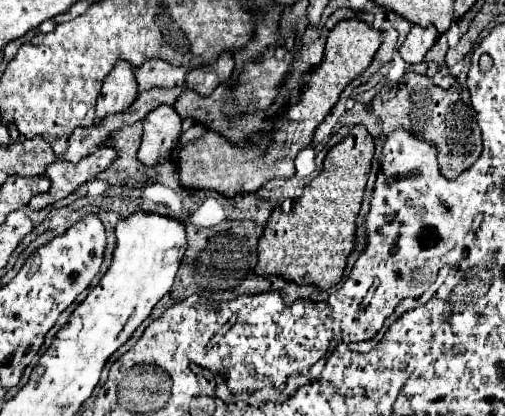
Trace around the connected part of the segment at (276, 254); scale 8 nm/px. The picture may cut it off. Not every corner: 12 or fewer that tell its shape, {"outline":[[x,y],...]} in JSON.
{"outline":[[355,125],[291,211],[257,275],[331,289],[355,243],[373,137]]}

